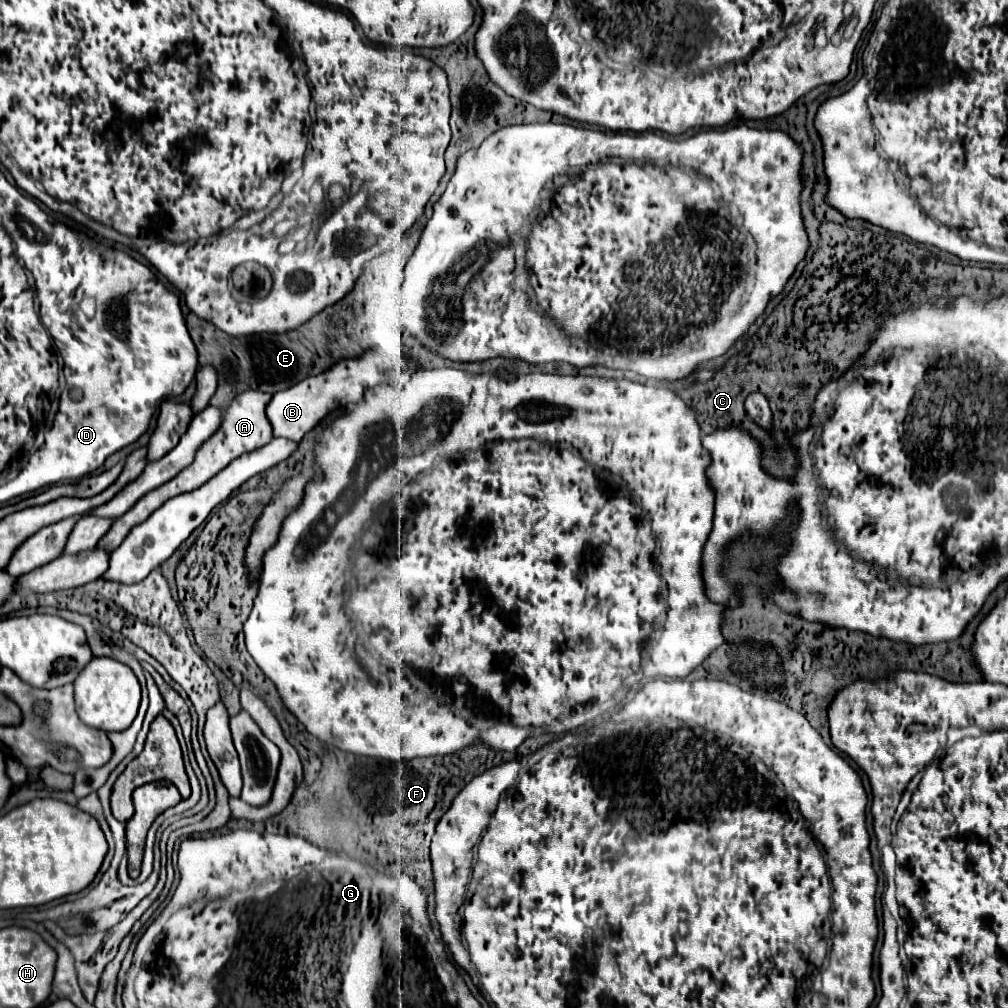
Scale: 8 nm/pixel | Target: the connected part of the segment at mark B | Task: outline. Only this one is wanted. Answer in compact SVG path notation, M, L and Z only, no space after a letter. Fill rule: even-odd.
M366 351L360 359L338 361L328 371L324 371L320 375L314 375L314 377L306 377L304 381L292 385L290 389L274 393L268 407L266 407L266 417L268 417L270 425L272 425L274 437L284 437L284 439L290 439L294 443L300 443L300 439L312 427L316 427L332 409L336 409L340 405L360 403L364 391L378 385L384 379L382 373L380 373L382 369L394 371L394 381L398 383L398 387L402 387L410 379L410 371L414 369L414 365L410 363L408 357L402 357L402 359L394 361L386 353Z

